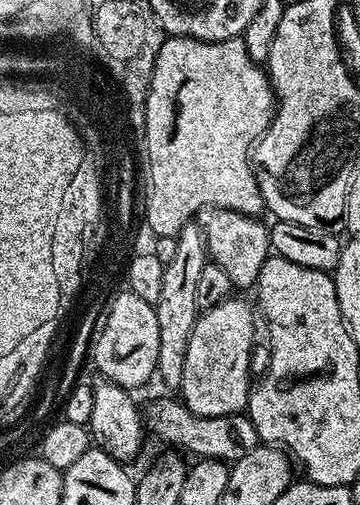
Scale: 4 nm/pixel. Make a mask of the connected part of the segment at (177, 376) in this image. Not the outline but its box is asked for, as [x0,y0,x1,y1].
[155,223,209,389]

